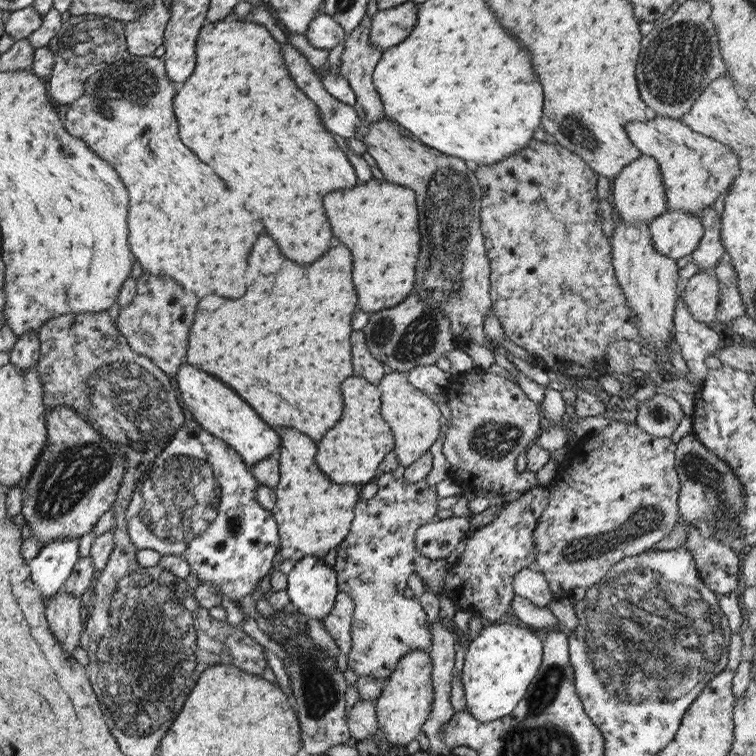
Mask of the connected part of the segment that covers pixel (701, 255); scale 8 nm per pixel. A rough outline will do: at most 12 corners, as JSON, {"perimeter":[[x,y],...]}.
{"perimeter":[[712,205],[699,213],[703,234],[691,252],[697,273],[725,257],[720,216]]}

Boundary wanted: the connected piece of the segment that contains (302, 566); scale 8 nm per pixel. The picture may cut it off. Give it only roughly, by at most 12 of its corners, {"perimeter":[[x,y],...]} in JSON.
{"perimeter":[[299,558],[286,576],[299,619],[320,622],[337,596],[333,566]]}

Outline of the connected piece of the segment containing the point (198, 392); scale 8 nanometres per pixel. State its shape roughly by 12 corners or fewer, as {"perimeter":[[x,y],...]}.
{"perimeter":[[184,363],[178,401],[245,466],[279,434],[209,374]]}

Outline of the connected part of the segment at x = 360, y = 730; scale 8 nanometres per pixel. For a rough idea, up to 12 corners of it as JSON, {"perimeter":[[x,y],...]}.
{"perimeter":[[359,698],[346,717],[351,739],[377,732],[375,704]]}

